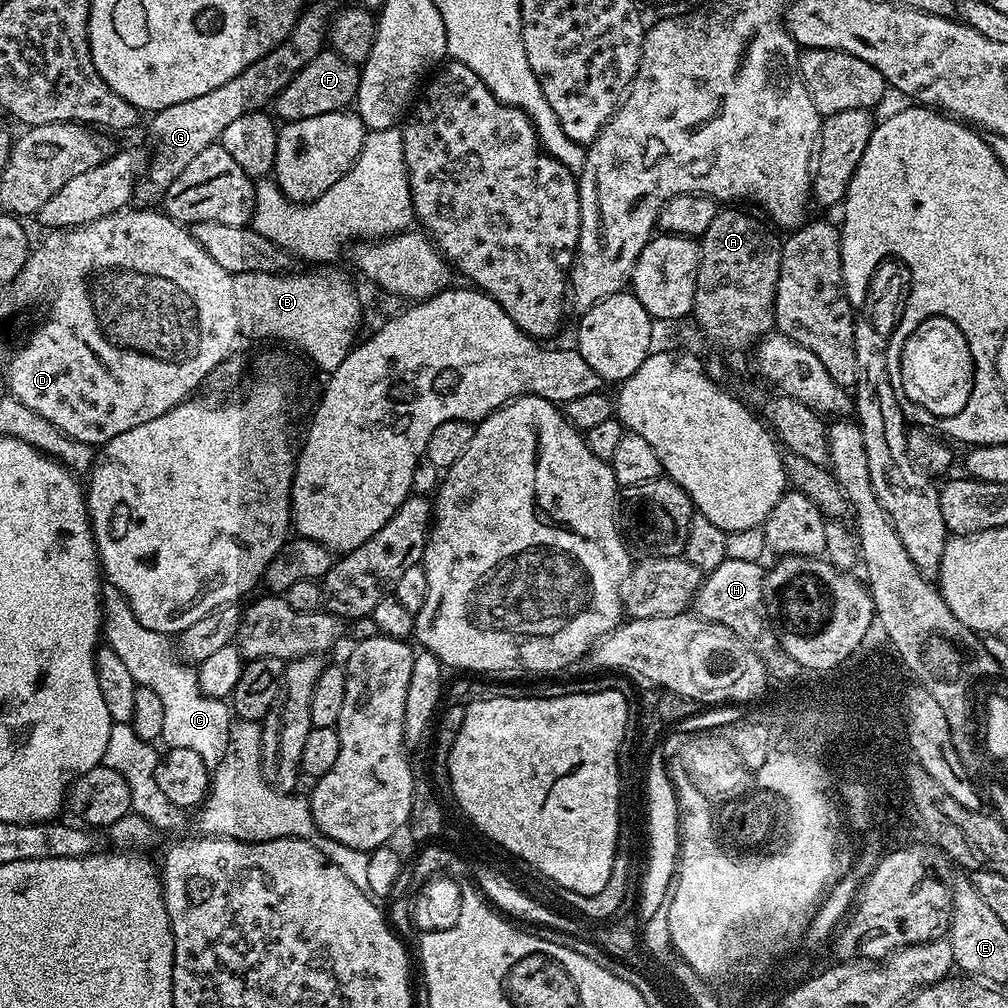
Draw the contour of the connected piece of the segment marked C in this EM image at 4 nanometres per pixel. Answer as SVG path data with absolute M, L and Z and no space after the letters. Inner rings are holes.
M108 586L103 589L104 622L102 636L110 647L122 658L122 662L130 670L134 682L146 690L154 690L162 702L164 716L160 740L168 748L185 748L202 754L209 765L222 762L230 744L230 730L234 723L233 713L225 701L210 698L202 694L202 686L198 686L197 669L185 662L167 635L154 630L146 630L138 618L134 618L134 610L130 610L128 599L118 589Z

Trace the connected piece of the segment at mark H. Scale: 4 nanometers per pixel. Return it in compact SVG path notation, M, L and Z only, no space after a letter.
M724 560L713 572L707 573L696 592L695 615L702 620L726 626L761 654L774 648L774 628L764 606L765 569L757 562Z

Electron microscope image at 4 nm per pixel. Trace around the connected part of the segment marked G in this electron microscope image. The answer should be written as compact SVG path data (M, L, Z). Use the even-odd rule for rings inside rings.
M309 3L301 11L296 25L281 44L274 46L274 50L270 50L262 58L258 58L258 62L246 66L242 74L234 74L230 82L222 82L222 86L210 90L210 94L201 94L198 98L166 106L151 117L156 153L153 154L149 164L147 161L142 178L136 181L134 200L137 205L155 205L155 200L157 203L163 197L170 182L174 182L174 178L178 178L178 174L182 174L182 170L190 166L192 159L219 141L222 130L226 130L230 122L242 118L242 114L247 112L267 109L275 101L276 95L286 86L290 86L292 79L303 68L310 66L310 62L314 62L316 56L325 51L330 11L328 12L324 4L311 4Z

